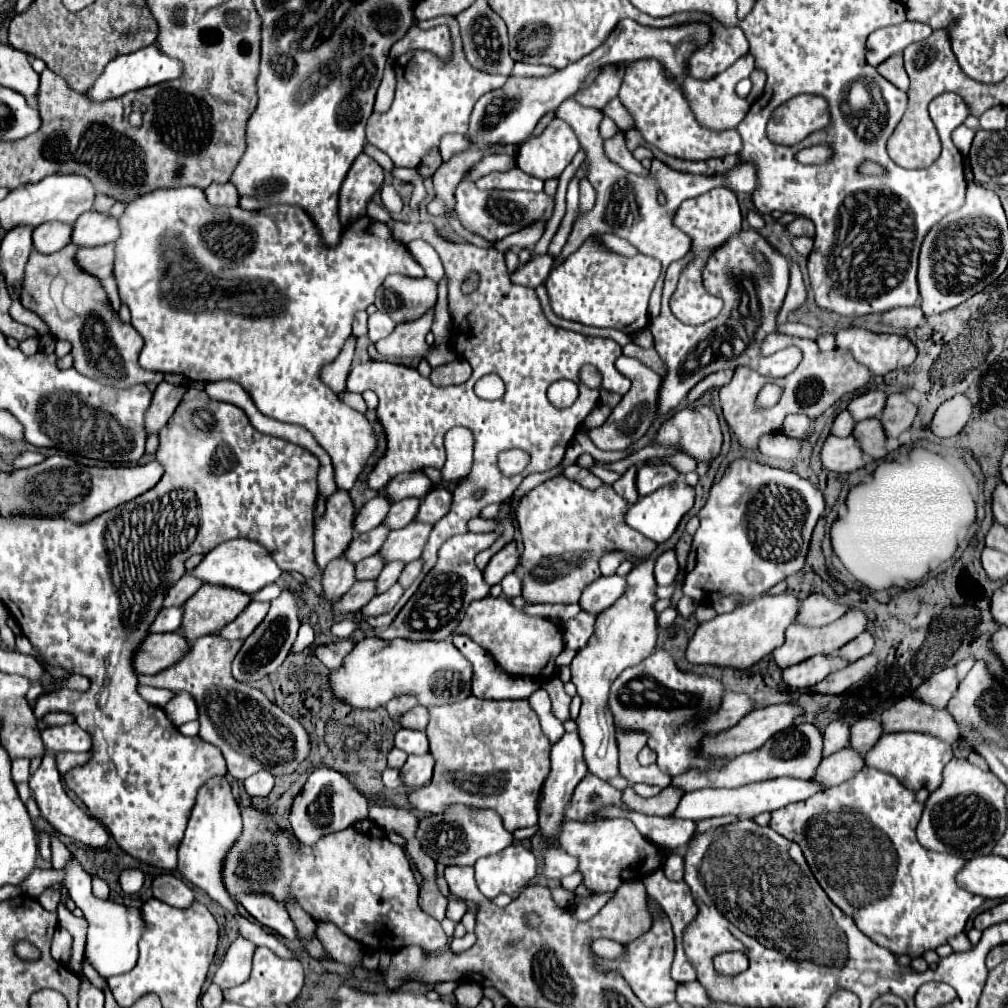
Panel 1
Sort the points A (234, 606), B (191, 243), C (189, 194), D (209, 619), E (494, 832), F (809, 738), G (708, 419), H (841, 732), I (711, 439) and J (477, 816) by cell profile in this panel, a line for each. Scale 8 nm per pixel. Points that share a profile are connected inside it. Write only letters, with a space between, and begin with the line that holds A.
A D
B C
E J
F
G I
H

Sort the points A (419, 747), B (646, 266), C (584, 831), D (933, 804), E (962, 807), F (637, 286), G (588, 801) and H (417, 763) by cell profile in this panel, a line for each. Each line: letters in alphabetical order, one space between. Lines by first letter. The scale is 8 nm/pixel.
A
B F
C
D E
G
H

